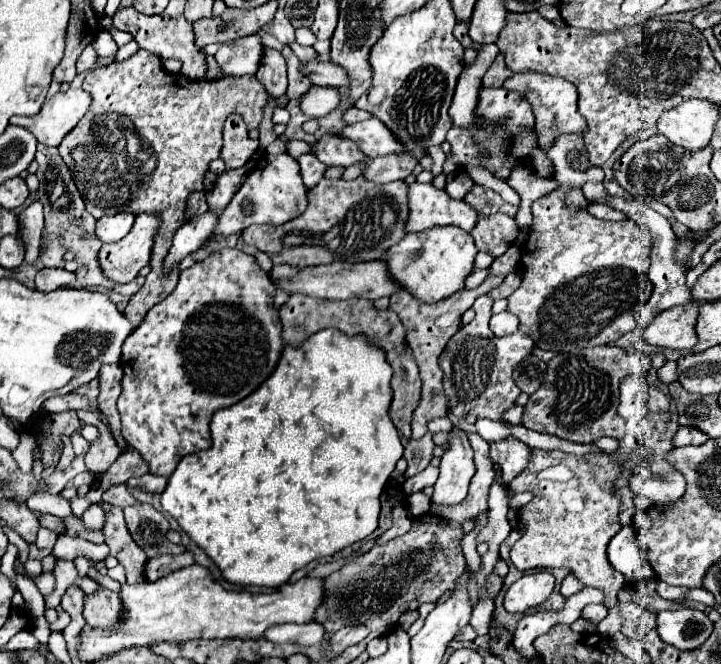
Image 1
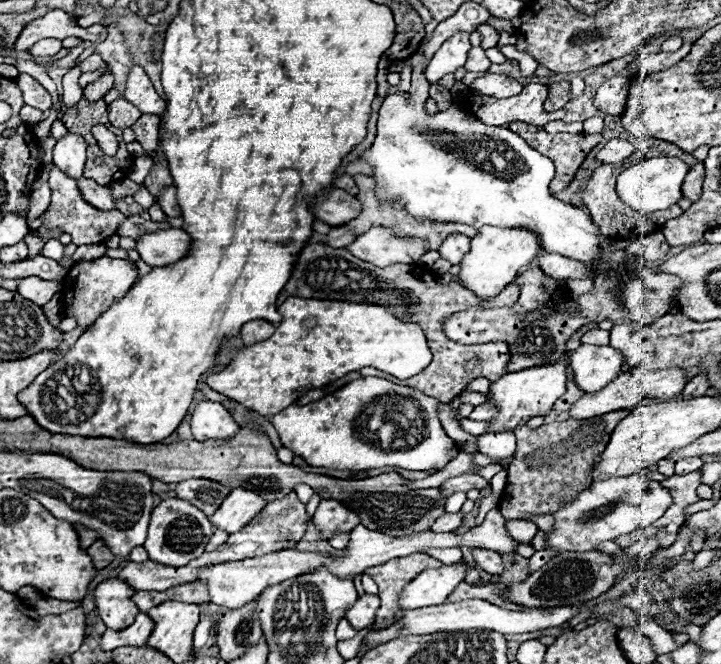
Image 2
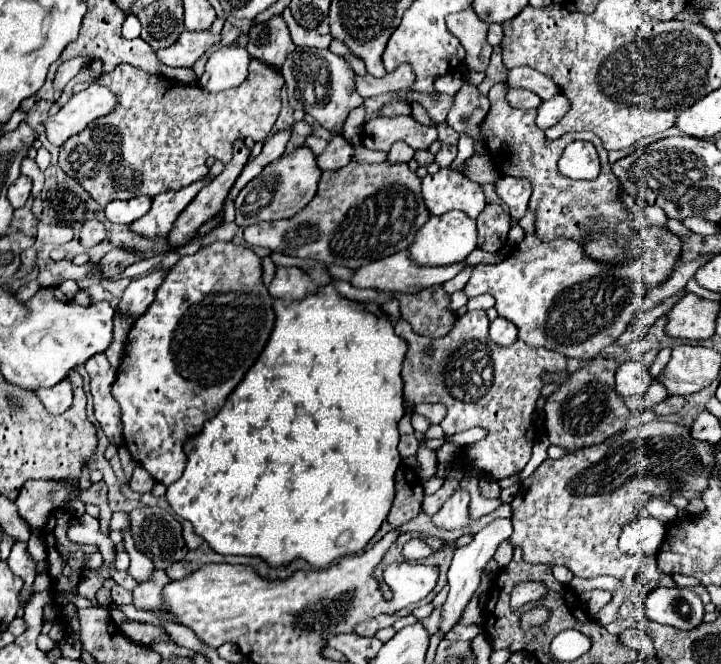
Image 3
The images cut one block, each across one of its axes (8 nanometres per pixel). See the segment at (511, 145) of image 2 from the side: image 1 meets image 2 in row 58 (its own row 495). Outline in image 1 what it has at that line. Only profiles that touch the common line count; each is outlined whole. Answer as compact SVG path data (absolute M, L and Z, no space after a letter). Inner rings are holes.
M416 492L416 494L408 496L408 512L416 518L428 514L430 506L432 506L432 500L424 492Z

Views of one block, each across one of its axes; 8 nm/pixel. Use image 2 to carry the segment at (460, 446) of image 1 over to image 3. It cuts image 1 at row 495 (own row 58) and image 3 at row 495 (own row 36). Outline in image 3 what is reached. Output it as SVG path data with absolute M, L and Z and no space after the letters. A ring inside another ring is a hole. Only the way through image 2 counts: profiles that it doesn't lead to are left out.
M456 490L440 508L440 512L436 516L432 516L432 522L438 528L444 530L456 530L456 528L464 528L468 524L472 524L472 518L468 514L468 502L470 496L466 490Z

